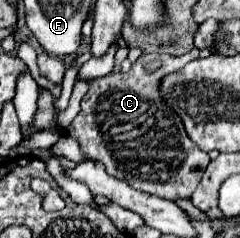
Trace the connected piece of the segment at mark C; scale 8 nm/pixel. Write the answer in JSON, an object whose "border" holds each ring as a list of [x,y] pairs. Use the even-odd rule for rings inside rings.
{"border":[[[207,19],[199,25],[199,31],[195,33],[195,47],[189,53],[185,53],[181,57],[141,55],[127,73],[111,73],[101,79],[93,79],[87,95],[81,101],[79,117],[75,117],[73,125],[65,131],[65,135],[79,141],[87,159],[103,163],[109,175],[113,175],[117,179],[125,179],[129,185],[133,185],[133,189],[149,193],[149,195],[157,195],[163,199],[171,199],[171,201],[191,199],[193,191],[197,189],[197,185],[201,181],[201,173],[205,173],[205,167],[209,165],[211,159],[209,159],[209,153],[205,153],[205,151],[197,149],[197,145],[193,145],[193,141],[185,133],[181,117],[163,103],[163,99],[157,93],[157,87],[165,75],[175,73],[181,67],[185,67],[189,61],[197,59],[203,49],[211,49],[213,39],[217,35],[217,29],[219,29],[219,21]],[[151,61],[159,61],[161,67],[157,71],[147,71],[145,65]]]}

